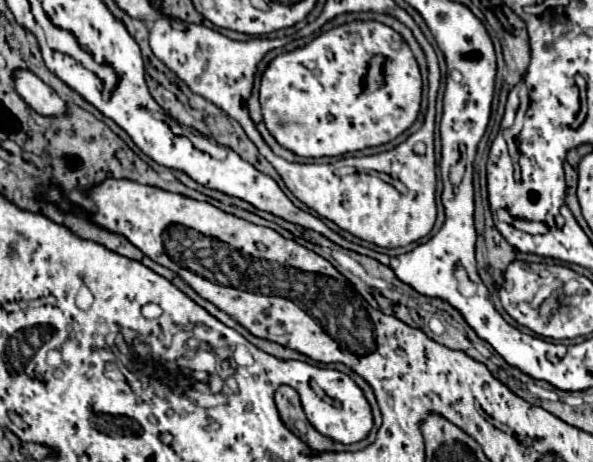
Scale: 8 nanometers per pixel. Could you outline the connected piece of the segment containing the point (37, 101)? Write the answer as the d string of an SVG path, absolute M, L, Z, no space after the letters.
M16 70L14 84L16 84L16 92L38 114L42 116L66 116L68 114L66 100L54 94L54 90L50 90L50 86L46 86L38 76L30 74L30 70Z

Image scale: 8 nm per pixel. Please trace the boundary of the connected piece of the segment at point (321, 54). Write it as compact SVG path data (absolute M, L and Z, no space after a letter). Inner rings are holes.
M352 22L322 32L308 46L274 58L262 76L260 104L268 130L282 146L296 152L298 156L320 158L342 156L346 152L356 152L394 140L416 120L420 108L420 94L422 78L404 38L390 26L384 26L380 22ZM376 54L386 56L386 86L376 92L364 92L368 62Z

